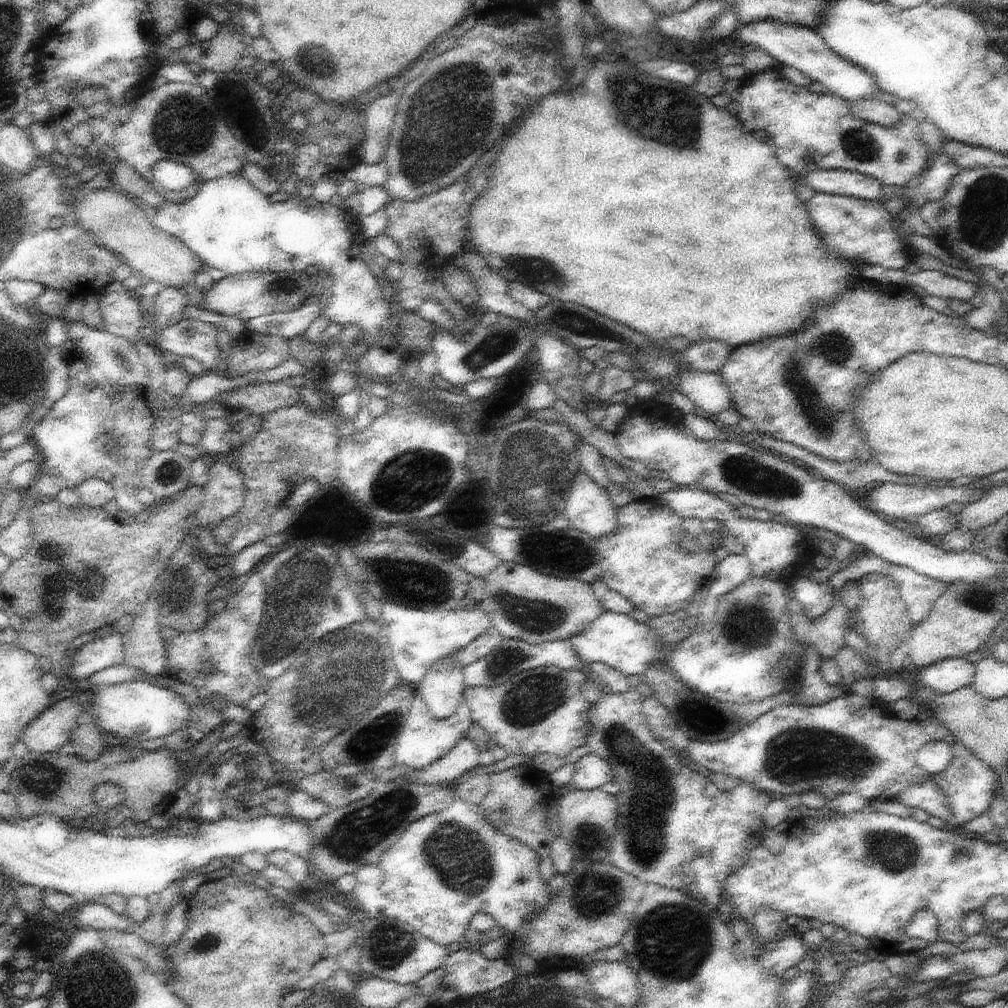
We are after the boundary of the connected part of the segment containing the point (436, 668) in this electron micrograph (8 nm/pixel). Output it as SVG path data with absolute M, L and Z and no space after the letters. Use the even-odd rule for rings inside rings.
M450 652L436 660L416 687L430 712L440 720L456 716L463 703L466 666L458 664L456 656L458 652Z

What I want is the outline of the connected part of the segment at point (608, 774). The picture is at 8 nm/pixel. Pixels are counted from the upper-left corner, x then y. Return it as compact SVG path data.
M592 752L580 758L575 764L572 781L580 789L601 789L604 784L614 783L614 772L610 764Z

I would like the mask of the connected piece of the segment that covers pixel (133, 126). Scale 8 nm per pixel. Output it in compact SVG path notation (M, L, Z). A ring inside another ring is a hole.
M170 81L142 93L135 105L129 120L116 130L114 144L121 160L132 166L158 194L162 194L165 202L184 202L192 198L204 182L243 171L247 160L244 147L232 134L202 85ZM164 159L190 166L196 172L198 182L178 191L166 188L154 178L154 166Z

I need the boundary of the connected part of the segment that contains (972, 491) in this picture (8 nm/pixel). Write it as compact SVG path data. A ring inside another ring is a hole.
M882 483L881 486L869 490L868 494L862 498L861 504L874 514L881 515L889 520L897 518L905 518L907 516L924 516L929 512L938 509L944 509L945 506L950 506L954 502L958 504L973 503L985 495L979 488L974 488L971 485L962 486L943 486L933 487L928 484L918 485L905 485L896 483Z

